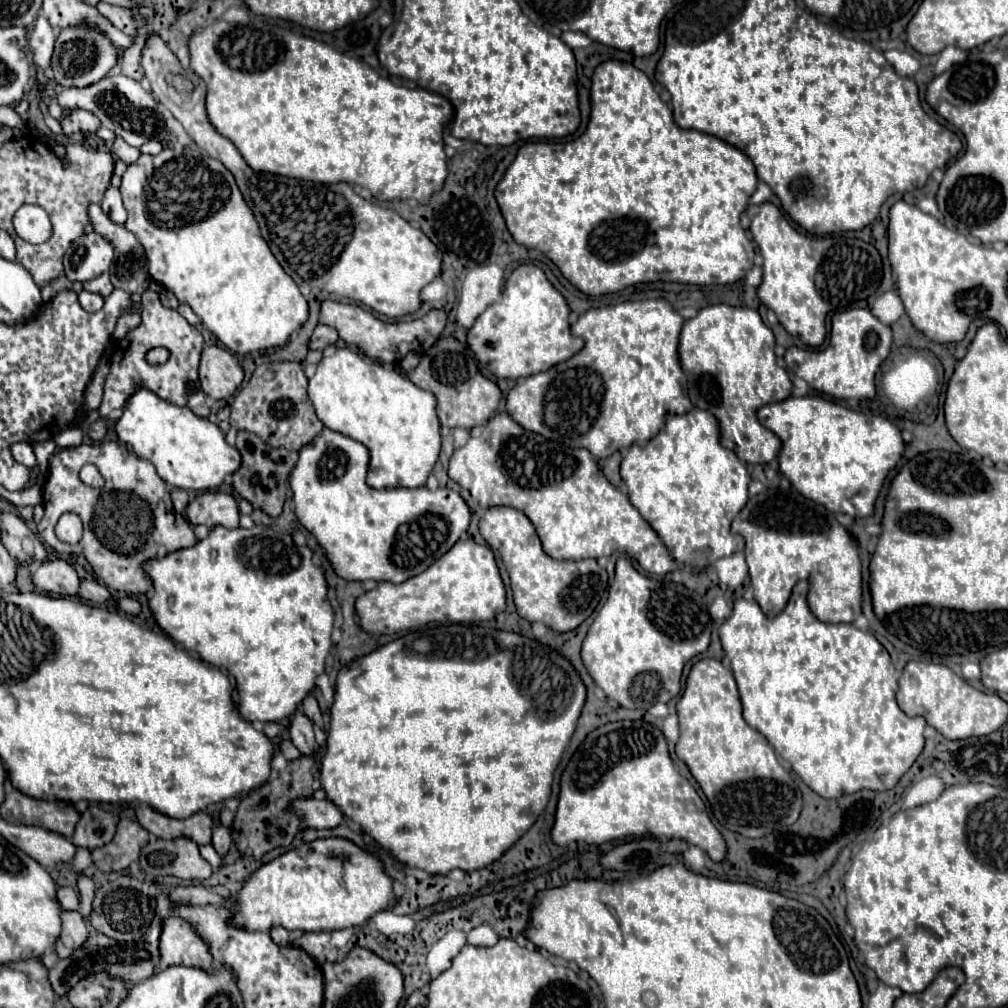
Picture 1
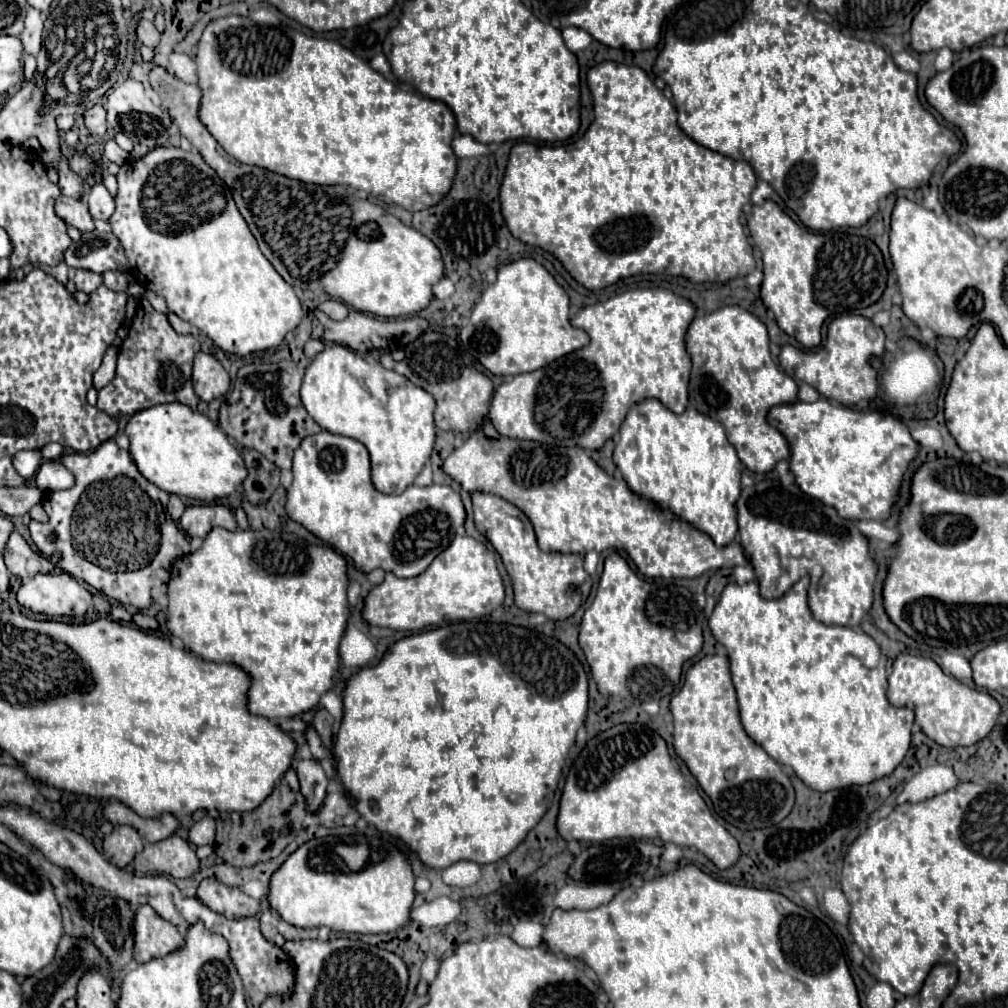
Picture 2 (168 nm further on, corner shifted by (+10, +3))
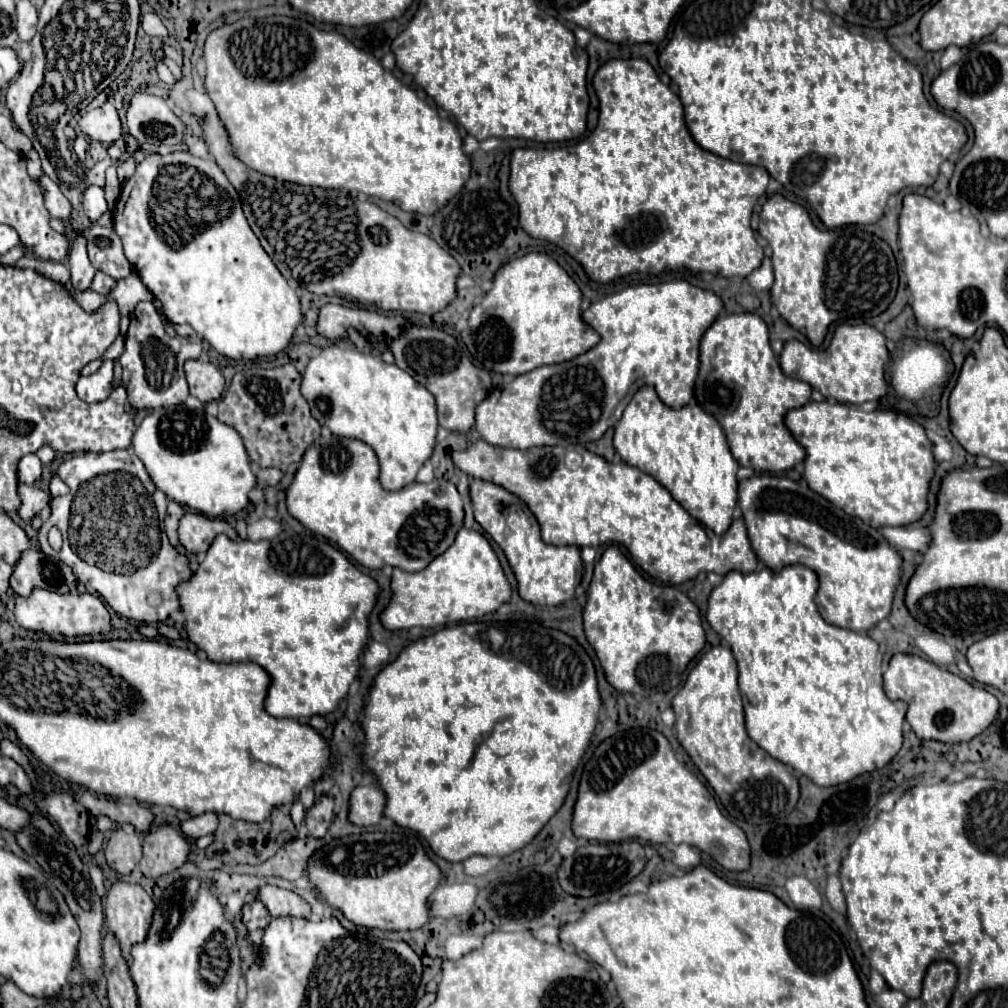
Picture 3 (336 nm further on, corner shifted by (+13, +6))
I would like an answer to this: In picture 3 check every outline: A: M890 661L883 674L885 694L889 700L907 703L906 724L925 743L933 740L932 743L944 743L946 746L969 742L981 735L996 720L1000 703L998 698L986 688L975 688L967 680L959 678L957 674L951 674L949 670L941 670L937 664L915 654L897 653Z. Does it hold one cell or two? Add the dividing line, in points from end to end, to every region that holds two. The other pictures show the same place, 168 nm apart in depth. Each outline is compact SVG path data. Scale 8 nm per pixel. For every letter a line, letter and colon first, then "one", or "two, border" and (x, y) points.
A: one

